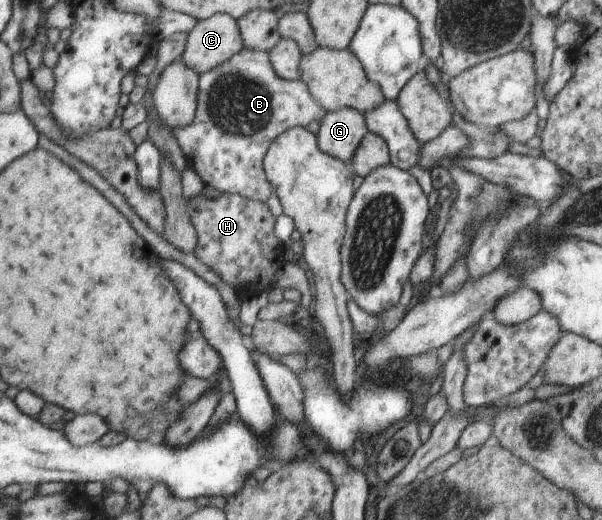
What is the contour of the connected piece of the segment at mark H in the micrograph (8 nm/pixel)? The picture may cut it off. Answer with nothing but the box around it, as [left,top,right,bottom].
[187,185,287,296]

